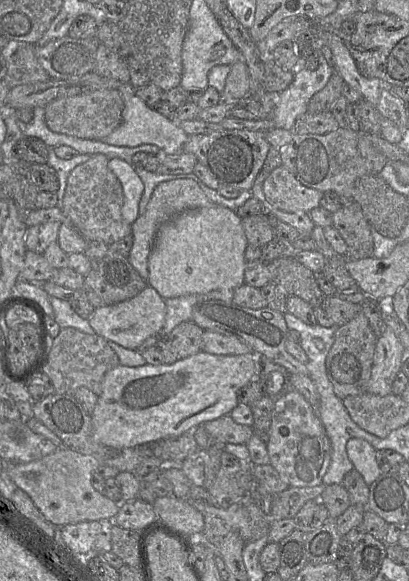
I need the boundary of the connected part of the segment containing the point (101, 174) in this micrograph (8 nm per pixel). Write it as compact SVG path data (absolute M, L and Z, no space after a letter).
M93 154L71 171L62 200L62 212L87 241L102 241L109 246L130 235L132 224L122 217L123 188L108 163L109 158L104 154Z

